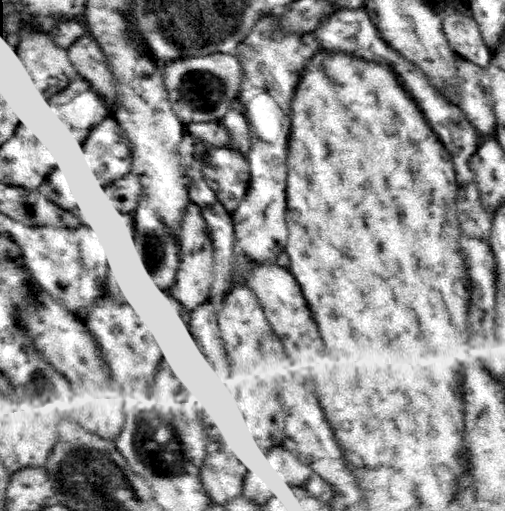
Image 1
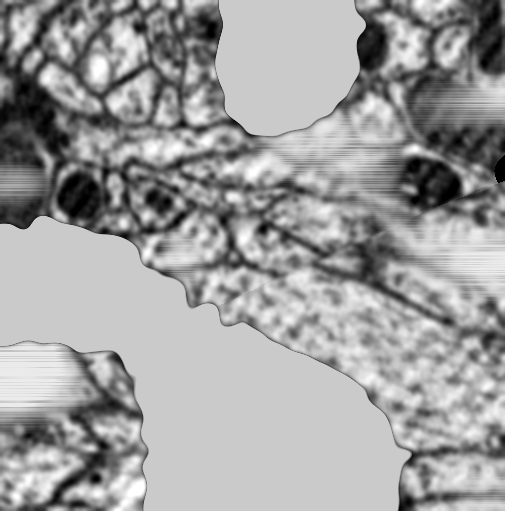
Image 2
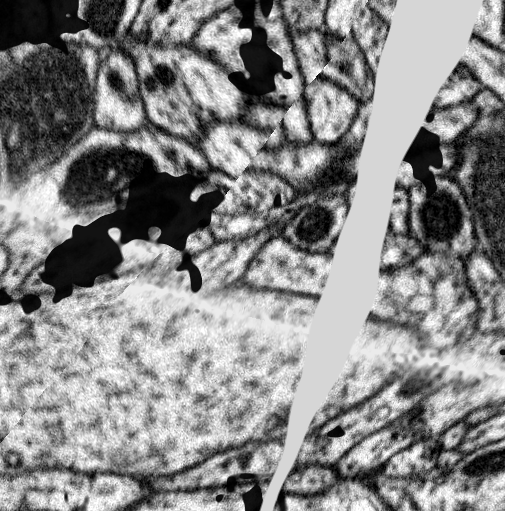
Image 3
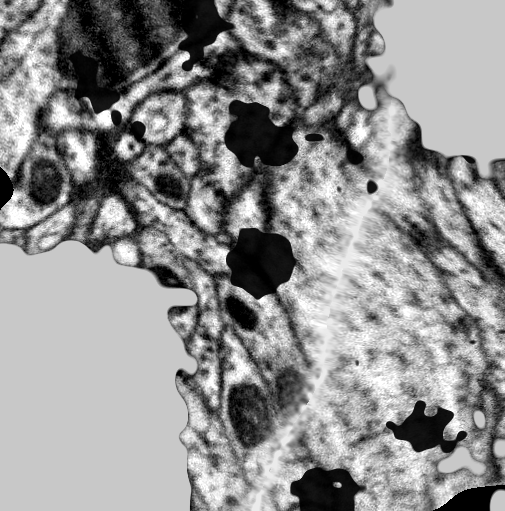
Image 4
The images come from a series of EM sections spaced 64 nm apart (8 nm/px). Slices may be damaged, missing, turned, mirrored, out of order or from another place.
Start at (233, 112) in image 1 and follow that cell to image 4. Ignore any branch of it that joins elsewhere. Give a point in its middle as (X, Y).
(182, 151)

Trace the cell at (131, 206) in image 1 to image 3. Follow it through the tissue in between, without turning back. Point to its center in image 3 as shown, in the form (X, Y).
(311, 48)

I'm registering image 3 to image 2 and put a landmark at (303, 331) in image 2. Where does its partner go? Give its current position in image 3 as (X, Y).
(155, 363)

